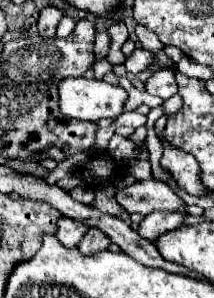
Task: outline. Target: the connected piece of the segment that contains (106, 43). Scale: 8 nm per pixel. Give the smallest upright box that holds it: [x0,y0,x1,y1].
[94,32,110,60]

